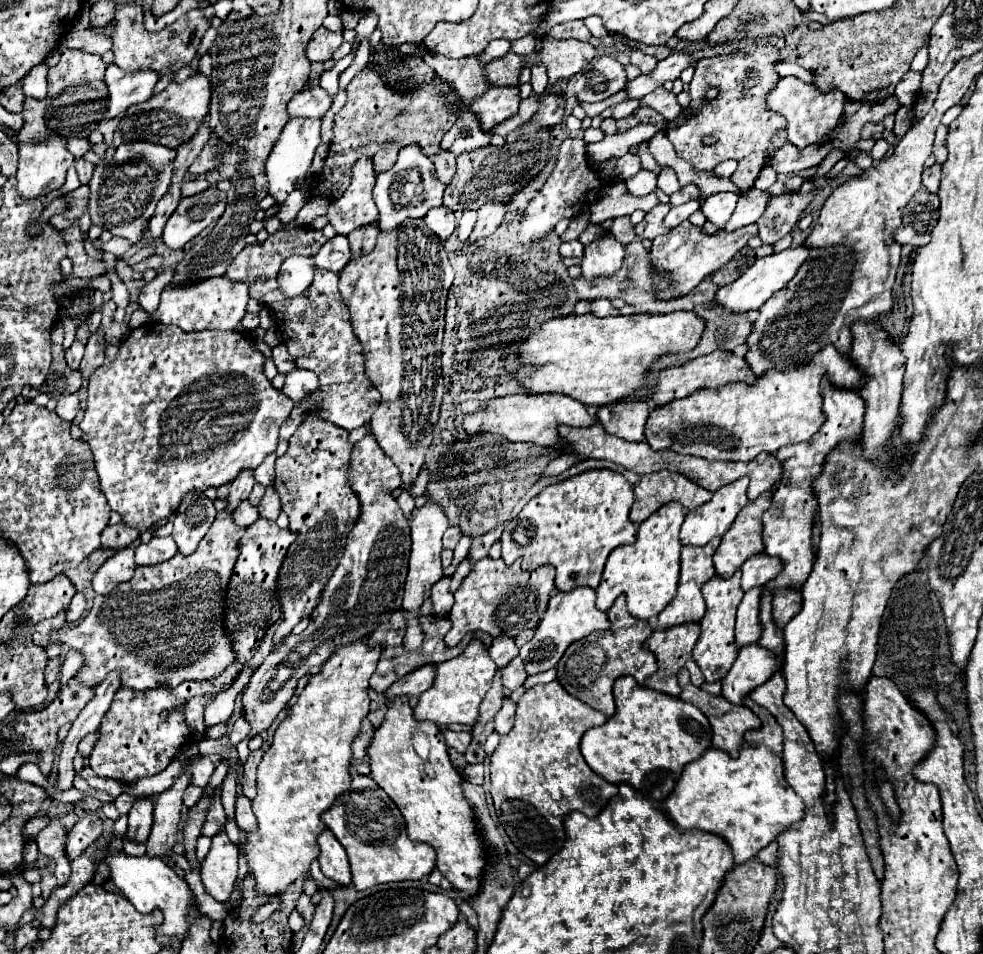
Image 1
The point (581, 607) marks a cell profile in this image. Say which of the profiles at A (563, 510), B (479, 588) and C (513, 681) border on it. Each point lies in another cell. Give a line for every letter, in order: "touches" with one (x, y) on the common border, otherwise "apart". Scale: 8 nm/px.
A: touches (575, 587)
B: touches (545, 609)
C: touches (523, 664)

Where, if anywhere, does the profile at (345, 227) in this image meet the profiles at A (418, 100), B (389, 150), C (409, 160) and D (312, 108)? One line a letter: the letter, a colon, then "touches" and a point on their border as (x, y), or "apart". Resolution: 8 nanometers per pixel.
A: touches (350, 176)
B: touches (373, 163)
C: touches (373, 198)
D: apart

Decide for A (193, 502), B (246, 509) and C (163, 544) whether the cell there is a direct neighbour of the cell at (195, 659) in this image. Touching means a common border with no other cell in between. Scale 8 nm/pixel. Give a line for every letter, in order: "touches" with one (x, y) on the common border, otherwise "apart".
A: touches (201, 540)
B: touches (237, 523)
C: touches (157, 563)

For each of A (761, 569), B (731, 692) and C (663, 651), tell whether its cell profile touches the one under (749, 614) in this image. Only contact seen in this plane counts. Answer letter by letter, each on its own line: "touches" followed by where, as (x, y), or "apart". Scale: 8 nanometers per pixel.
A: touches (753, 587)
B: touches (747, 645)
C: apart

